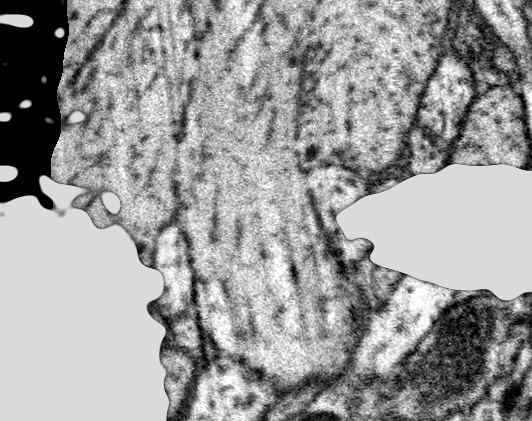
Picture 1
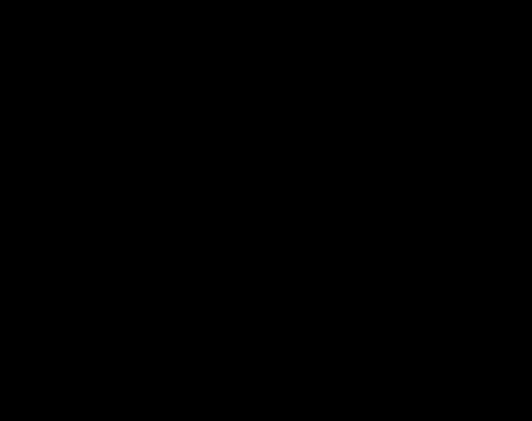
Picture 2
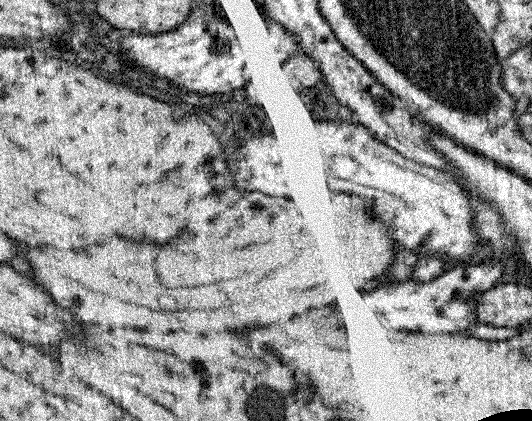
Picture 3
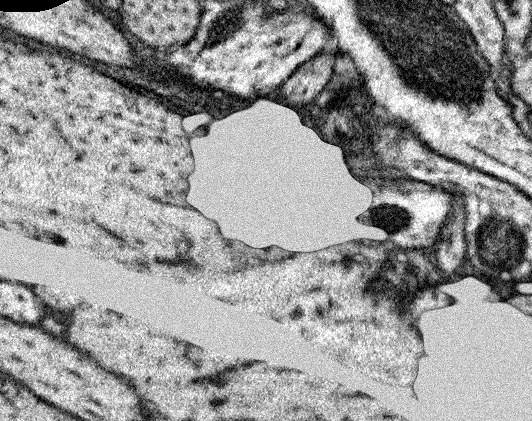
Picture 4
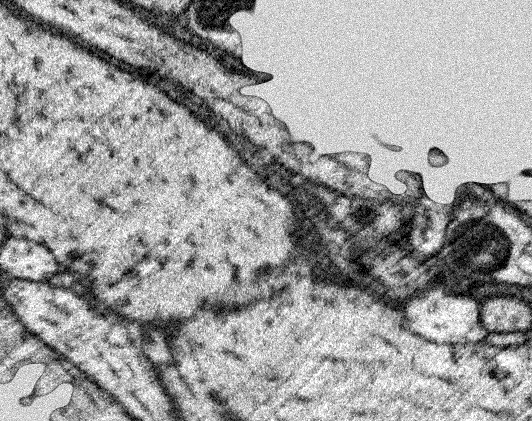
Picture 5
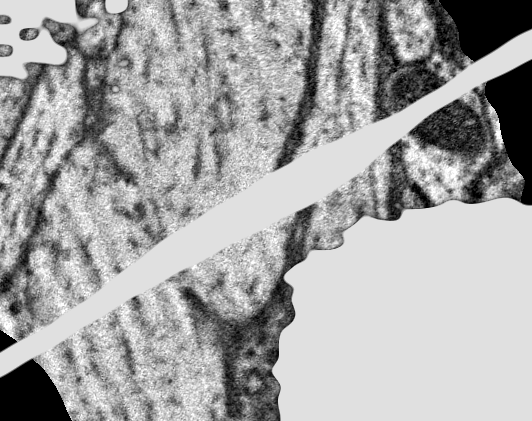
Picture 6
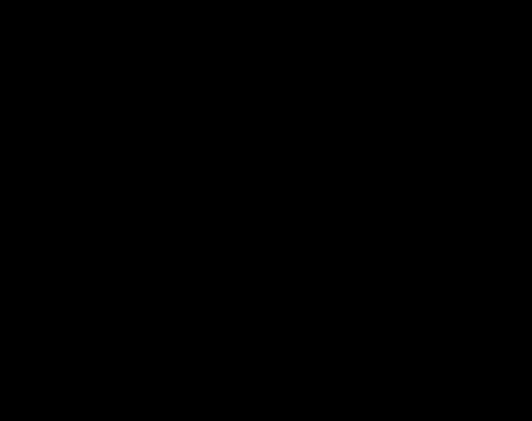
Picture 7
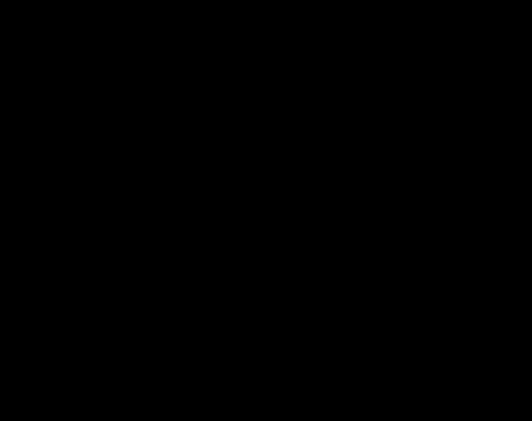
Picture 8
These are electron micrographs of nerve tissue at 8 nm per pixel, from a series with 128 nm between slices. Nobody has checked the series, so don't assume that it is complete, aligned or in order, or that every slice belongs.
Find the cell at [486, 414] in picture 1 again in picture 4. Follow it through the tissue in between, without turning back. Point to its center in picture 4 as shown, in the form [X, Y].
[475, 9]

